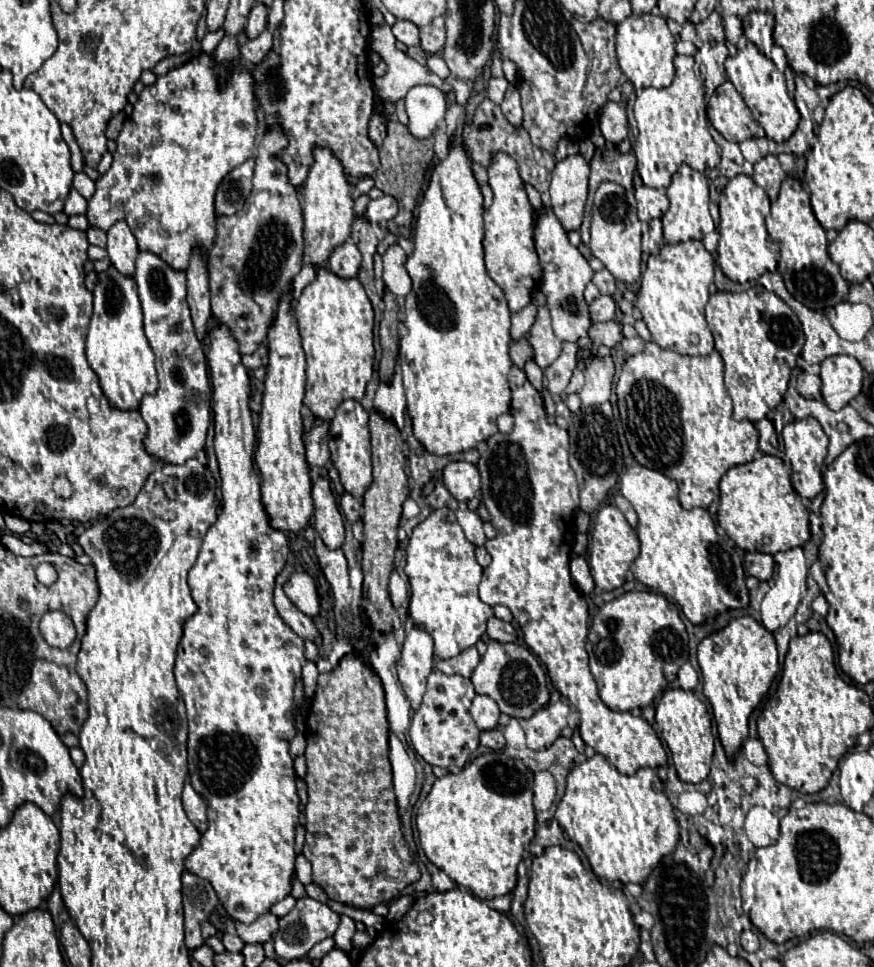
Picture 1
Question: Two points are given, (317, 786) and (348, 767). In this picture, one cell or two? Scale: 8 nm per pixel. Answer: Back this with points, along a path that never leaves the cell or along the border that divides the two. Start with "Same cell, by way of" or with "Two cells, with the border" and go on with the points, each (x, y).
Same cell, by way of (321, 782)

